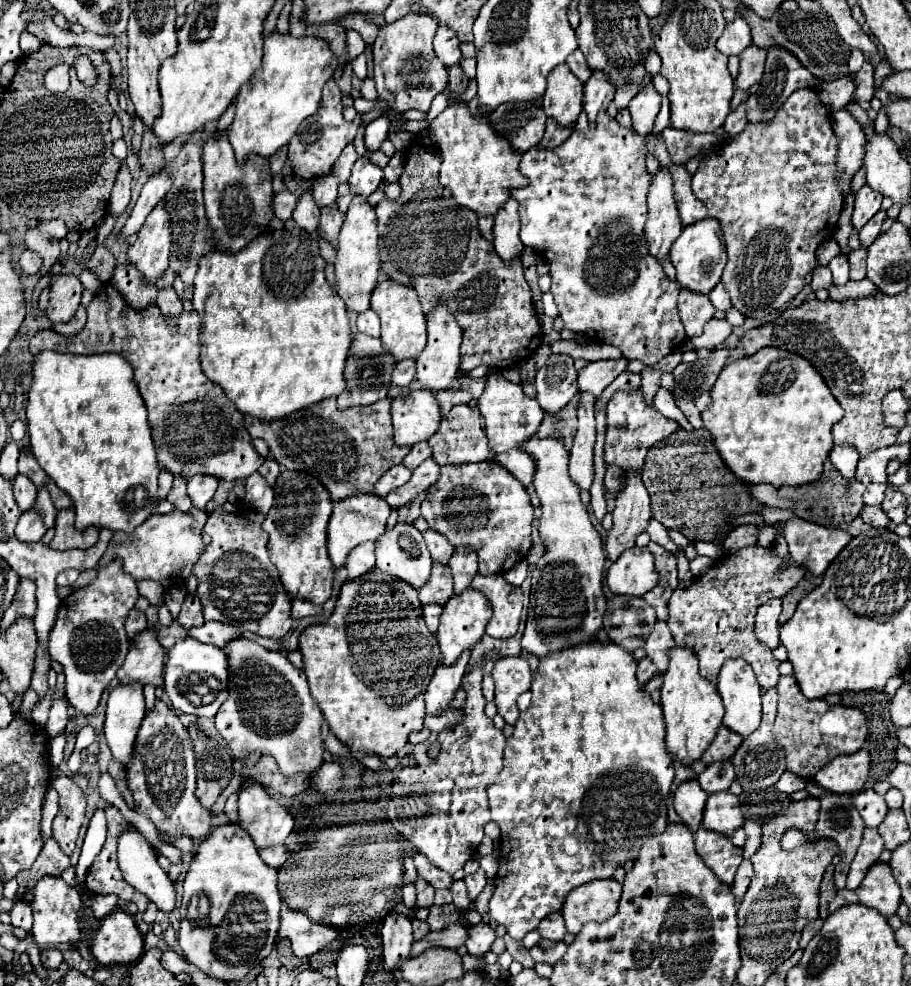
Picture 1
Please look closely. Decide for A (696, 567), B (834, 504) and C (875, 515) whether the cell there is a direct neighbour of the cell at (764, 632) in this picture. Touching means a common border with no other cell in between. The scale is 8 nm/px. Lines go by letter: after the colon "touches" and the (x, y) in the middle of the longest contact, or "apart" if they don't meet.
A: apart
B: apart
C: apart

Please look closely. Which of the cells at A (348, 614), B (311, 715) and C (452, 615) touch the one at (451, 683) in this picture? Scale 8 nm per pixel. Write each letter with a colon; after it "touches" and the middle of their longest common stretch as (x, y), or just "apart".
A: touches (427, 686)
B: apart
C: touches (455, 660)

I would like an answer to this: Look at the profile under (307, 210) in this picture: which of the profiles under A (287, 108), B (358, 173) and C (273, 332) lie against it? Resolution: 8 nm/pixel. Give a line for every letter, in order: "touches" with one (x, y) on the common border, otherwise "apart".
A: apart
B: apart
C: touches (306, 230)

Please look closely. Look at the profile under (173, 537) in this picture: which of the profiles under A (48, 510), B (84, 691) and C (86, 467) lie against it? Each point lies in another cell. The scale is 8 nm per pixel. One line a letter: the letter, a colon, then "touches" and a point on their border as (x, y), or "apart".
A: apart
B: touches (122, 568)
C: touches (135, 528)

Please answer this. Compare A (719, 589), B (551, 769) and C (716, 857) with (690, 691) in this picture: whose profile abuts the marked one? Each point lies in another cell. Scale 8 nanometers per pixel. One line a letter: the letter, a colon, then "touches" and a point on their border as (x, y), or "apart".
A: touches (697, 659)
B: touches (664, 732)
C: apart

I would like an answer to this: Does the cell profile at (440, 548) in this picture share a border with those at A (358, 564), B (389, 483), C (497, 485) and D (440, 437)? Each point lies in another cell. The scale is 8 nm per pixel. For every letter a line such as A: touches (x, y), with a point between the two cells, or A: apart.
A: apart
B: apart
C: touches (444, 536)
D: apart

